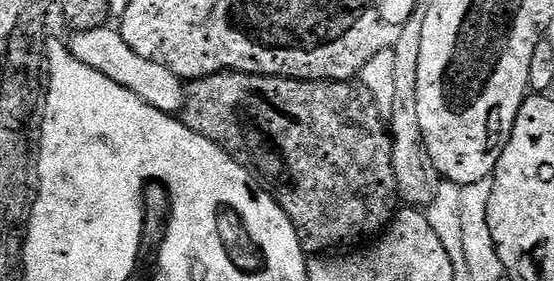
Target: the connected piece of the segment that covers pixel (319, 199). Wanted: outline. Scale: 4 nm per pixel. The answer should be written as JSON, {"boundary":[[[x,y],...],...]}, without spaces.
{"boundary":[[[214,73],[186,86],[181,120],[225,150],[238,165],[251,170],[260,182],[281,176],[283,169],[287,172],[291,185],[277,186],[273,196],[293,223],[303,252],[308,255],[323,255],[338,250],[338,245],[382,234],[400,208],[391,166],[389,125],[369,87],[358,80],[299,81],[295,77],[263,77],[260,73]]]}

